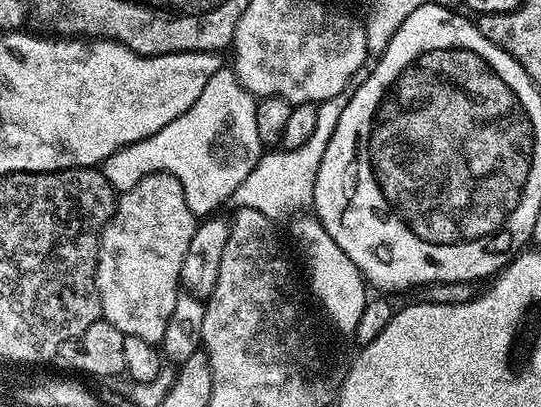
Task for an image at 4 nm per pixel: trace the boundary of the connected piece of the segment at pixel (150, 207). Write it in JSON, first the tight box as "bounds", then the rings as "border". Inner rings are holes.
{"bounds":[98,174,196,343],"border":[[[149,174],[131,190],[117,195],[114,215],[102,230],[102,244],[98,247],[98,291],[102,301],[102,318],[111,322],[127,338],[139,338],[161,343],[168,316],[176,308],[180,293],[180,264],[188,253],[196,225],[196,215],[186,199],[180,180],[171,174]]]}

